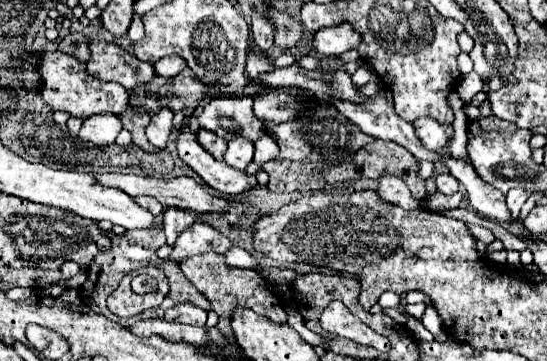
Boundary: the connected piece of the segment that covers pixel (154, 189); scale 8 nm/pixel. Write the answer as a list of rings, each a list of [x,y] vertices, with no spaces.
[[[95,173],[95,179],[103,185],[111,185],[117,189],[127,191],[129,197],[137,199],[141,195],[155,197],[161,201],[165,207],[179,207],[179,209],[191,209],[191,211],[209,211],[209,213],[219,213],[231,205],[225,197],[213,195],[213,191],[201,183],[197,183],[191,177],[173,177],[173,179],[163,179],[163,177],[149,177],[149,175],[133,175],[133,173]]]

